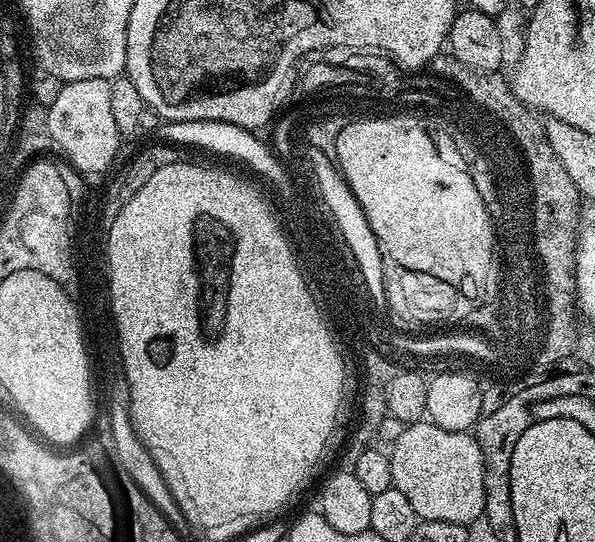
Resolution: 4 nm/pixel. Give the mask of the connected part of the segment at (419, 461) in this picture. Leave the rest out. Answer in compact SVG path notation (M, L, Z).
M431 422L409 424L390 446L392 486L414 506L420 520L471 525L481 519L486 502L484 456L471 431L442 430Z

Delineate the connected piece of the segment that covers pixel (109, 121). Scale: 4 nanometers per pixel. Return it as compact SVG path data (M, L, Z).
M86 78L78 82L67 82L48 109L48 133L53 145L65 161L77 172L104 172L116 160L122 137L118 126L114 126L112 107L110 107L111 80Z

